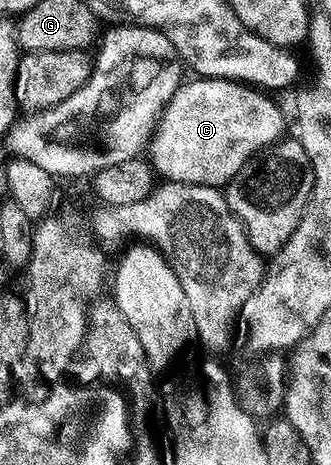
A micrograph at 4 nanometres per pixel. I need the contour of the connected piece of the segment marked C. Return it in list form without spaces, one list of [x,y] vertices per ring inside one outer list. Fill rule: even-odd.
[[[221,77],[186,80],[167,103],[157,120],[147,146],[147,157],[154,170],[165,181],[182,181],[184,184],[224,187],[256,153],[282,138],[285,117],[272,101],[272,96],[239,81],[225,81]]]

